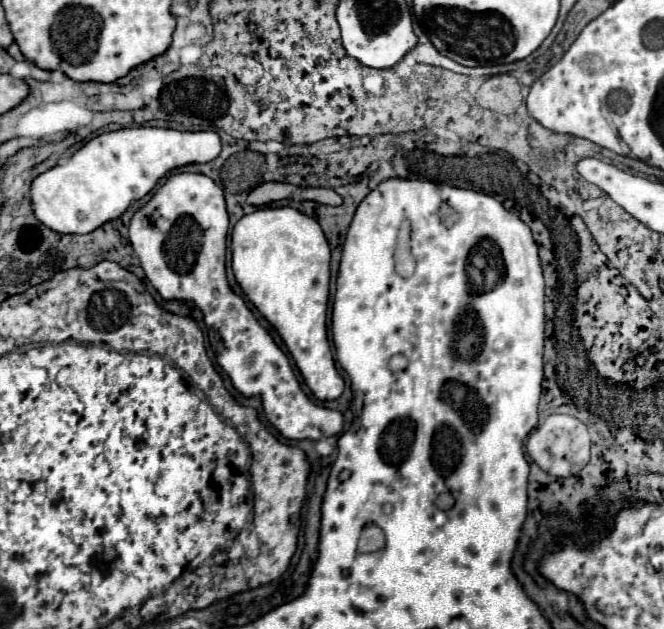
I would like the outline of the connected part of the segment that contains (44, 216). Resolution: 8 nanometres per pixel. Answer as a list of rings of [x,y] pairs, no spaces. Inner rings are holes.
[[[140,126],[104,132],[86,142],[64,164],[56,164],[32,180],[32,212],[44,226],[58,234],[88,234],[122,216],[126,208],[146,196],[166,172],[194,162],[210,162],[220,154],[220,148],[220,138],[212,130],[180,132]]]

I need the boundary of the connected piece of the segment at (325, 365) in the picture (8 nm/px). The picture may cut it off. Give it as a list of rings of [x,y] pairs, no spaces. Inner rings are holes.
[[[260,208],[252,214],[242,216],[232,230],[232,272],[244,294],[254,302],[258,312],[276,328],[292,354],[306,386],[318,400],[336,400],[344,390],[344,380],[334,366],[334,358],[328,344],[326,332],[326,310],[330,296],[330,246],[320,224],[298,212],[296,208]]]

